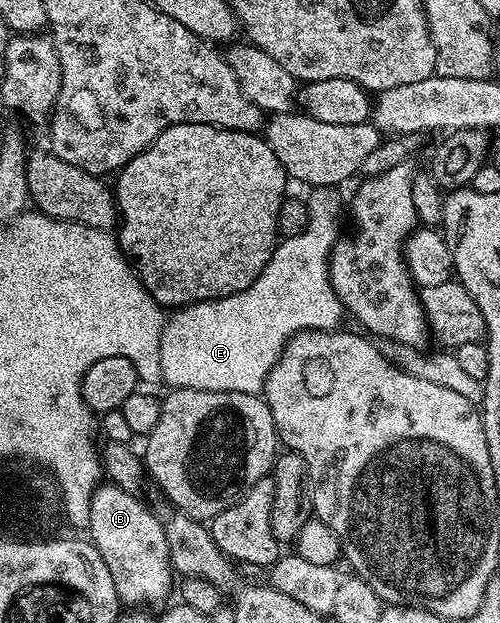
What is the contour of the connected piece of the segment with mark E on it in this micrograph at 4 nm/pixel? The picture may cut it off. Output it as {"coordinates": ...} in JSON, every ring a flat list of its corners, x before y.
{"coordinates":[[315,187,309,192,310,199,305,200,306,208,310,214,308,225,296,237,285,237,279,242,278,246,274,248,268,265,264,265,260,277,256,277,256,281,252,281,252,285,248,285,248,289,244,289,240,293,232,293,228,297,206,299,203,303,189,303,187,307,177,308,167,318,166,326,162,329,162,340,160,341,160,365,162,366,160,379,161,382,167,383,167,388,187,387,188,389,200,389,201,391,239,391,240,393,257,395,265,388,266,378,269,377,270,370,278,364,282,350,286,348,287,341,293,335,297,335,300,331,333,331,341,324,338,322,341,321,342,315,344,319,344,308,330,284,330,251,340,238,338,218,341,217,342,213,344,215,344,203,342,207,342,199,337,195,338,193,333,187]]}

